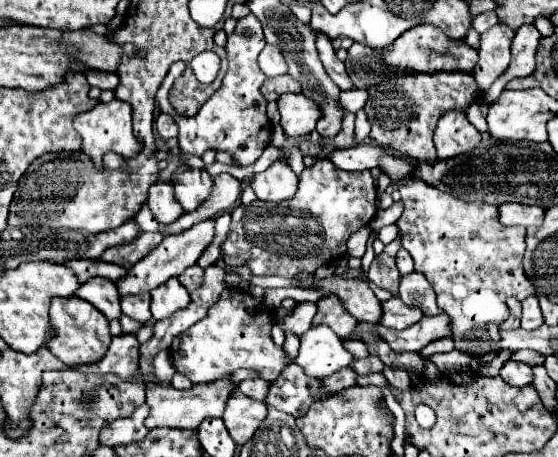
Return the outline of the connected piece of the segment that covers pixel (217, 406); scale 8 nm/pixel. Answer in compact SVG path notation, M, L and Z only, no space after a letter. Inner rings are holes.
M230 376L220 378L210 384L194 384L188 390L176 390L172 386L162 386L156 382L146 384L146 404L150 406L150 414L146 418L146 428L192 428L196 430L204 418L220 418L224 412L224 404L230 392L236 390L236 384Z

